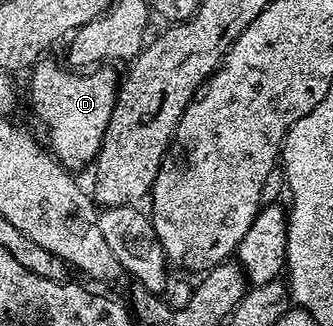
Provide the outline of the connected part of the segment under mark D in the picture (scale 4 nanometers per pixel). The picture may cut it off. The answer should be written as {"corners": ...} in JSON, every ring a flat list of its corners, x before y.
{"corners":[[40,59,29,72,31,74,31,108,35,111,36,118,43,123,44,130,47,131,46,147,51,155,68,170,83,168,86,164,87,167,94,165,95,158,101,150,101,142,105,138,105,126,109,126,109,114,113,114,115,96,119,93,117,75,115,76,114,70,111,69,114,67,99,66,94,70,68,70,62,63,54,64,47,59]]}

